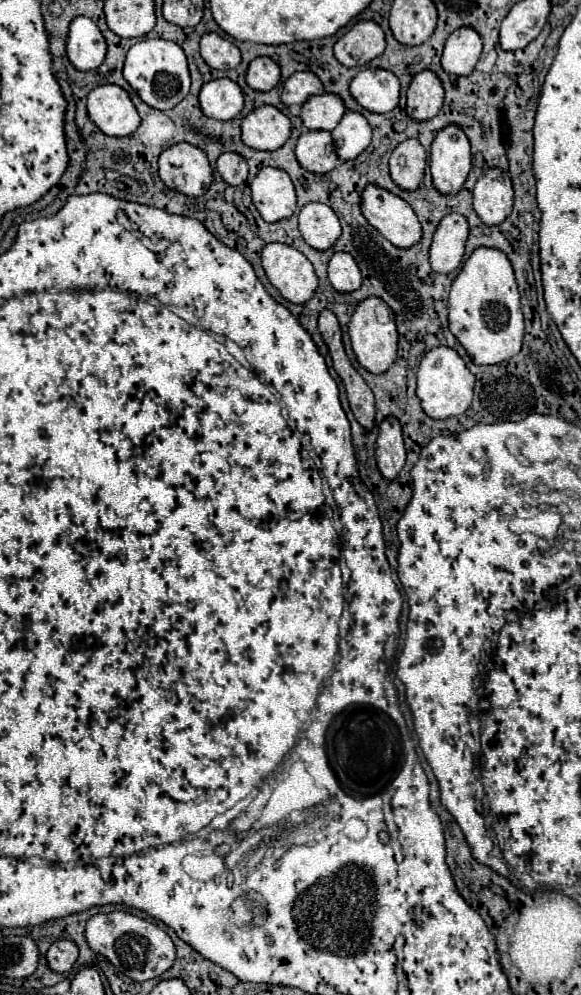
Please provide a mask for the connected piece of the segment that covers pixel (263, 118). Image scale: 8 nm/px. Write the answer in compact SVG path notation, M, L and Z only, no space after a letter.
M264 105L242 119L242 143L256 151L276 151L290 137L290 119L272 105Z

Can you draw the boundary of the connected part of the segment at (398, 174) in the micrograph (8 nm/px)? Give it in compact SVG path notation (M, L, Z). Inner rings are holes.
M406 139L392 151L390 163L390 177L392 181L404 189L414 191L418 189L426 169L426 151L416 139Z

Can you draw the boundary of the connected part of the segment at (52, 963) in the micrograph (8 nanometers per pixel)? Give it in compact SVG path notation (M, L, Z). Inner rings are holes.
M70 939L54 941L46 953L48 967L56 973L68 973L76 959L78 959L78 947Z

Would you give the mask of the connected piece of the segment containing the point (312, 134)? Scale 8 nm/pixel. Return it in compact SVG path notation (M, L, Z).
M306 131L296 143L296 159L302 169L324 175L338 165L338 157L328 131Z

